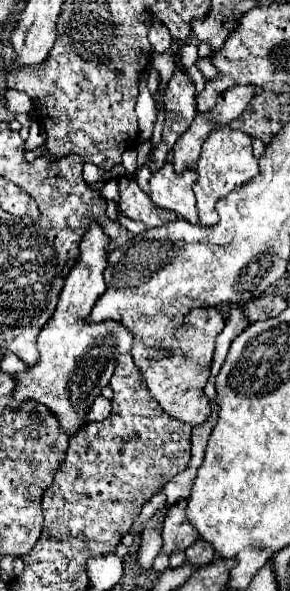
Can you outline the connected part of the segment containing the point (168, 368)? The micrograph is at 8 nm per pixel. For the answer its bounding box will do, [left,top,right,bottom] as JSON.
[131,307,225,427]

